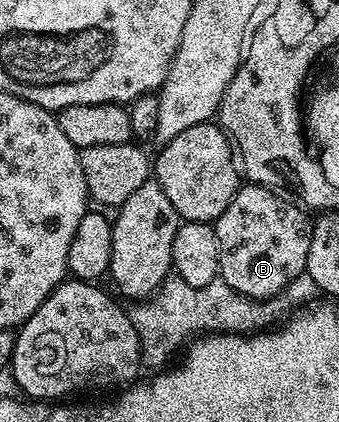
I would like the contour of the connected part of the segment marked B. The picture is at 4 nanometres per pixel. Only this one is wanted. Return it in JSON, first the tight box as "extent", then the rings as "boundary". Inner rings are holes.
{"extent":[214,185,313,300],"boundary":[[[255,185],[241,186],[236,195],[226,205],[224,212],[214,220],[218,249],[220,250],[219,278],[238,293],[251,299],[265,300],[279,293],[292,279],[298,278],[308,266],[310,237],[313,224],[292,203],[287,203],[271,187]]]}

